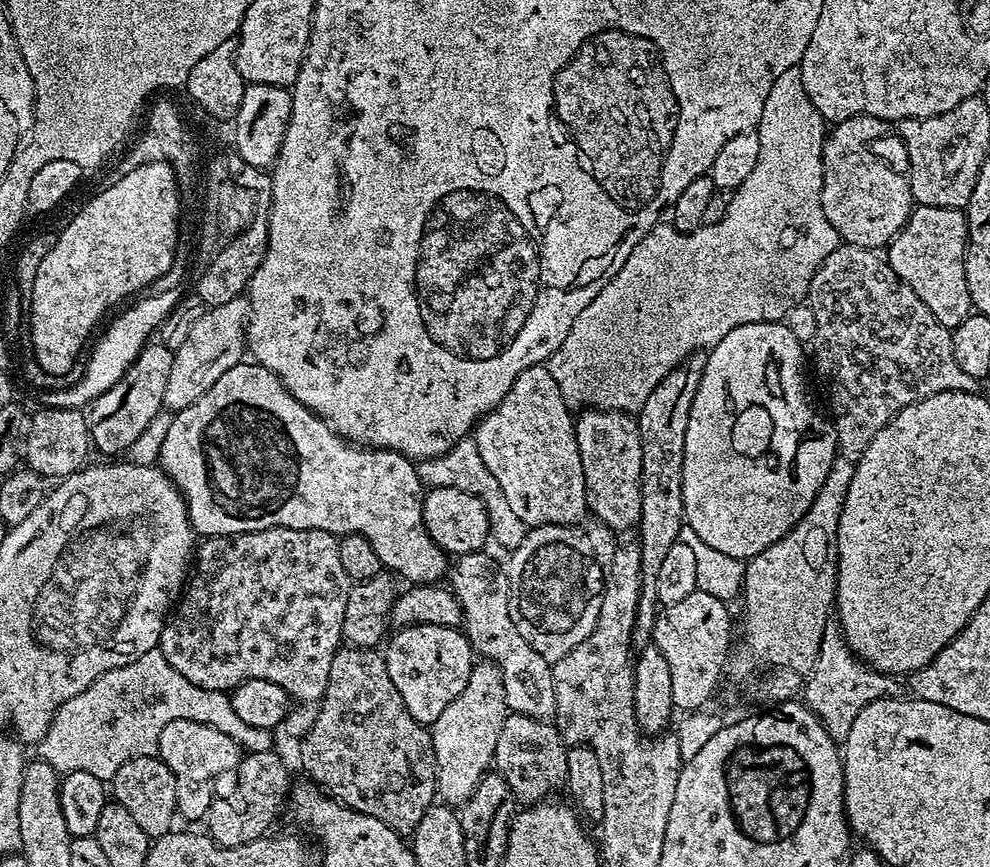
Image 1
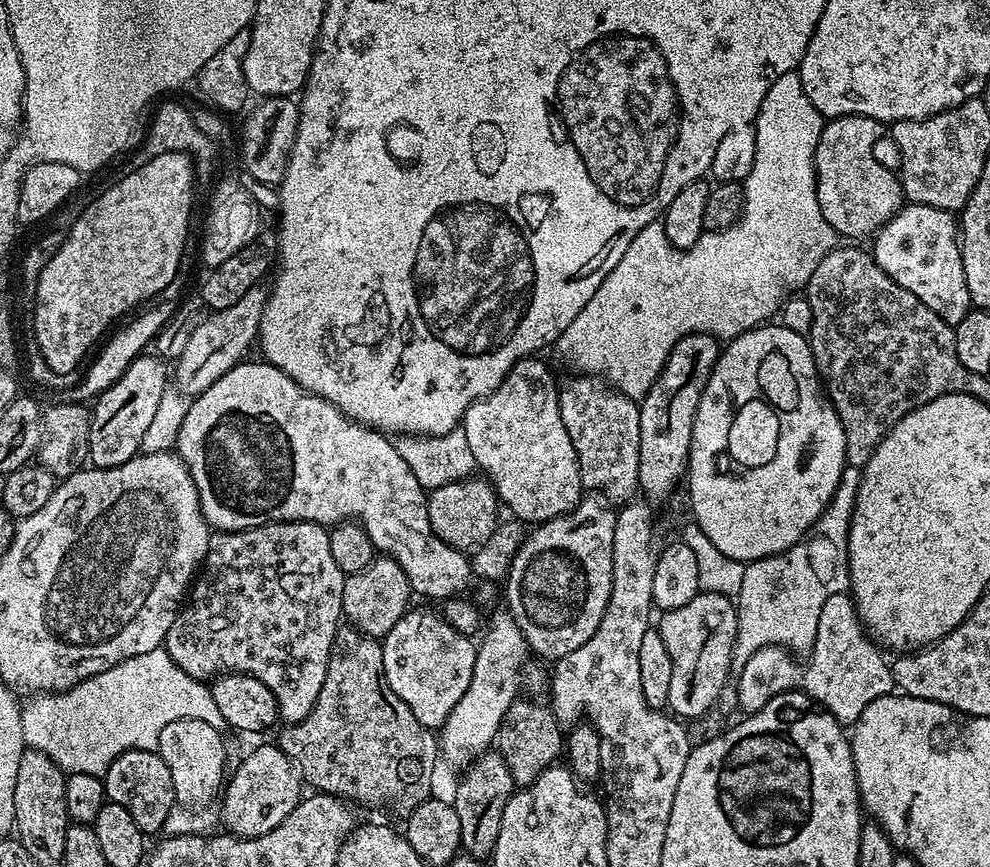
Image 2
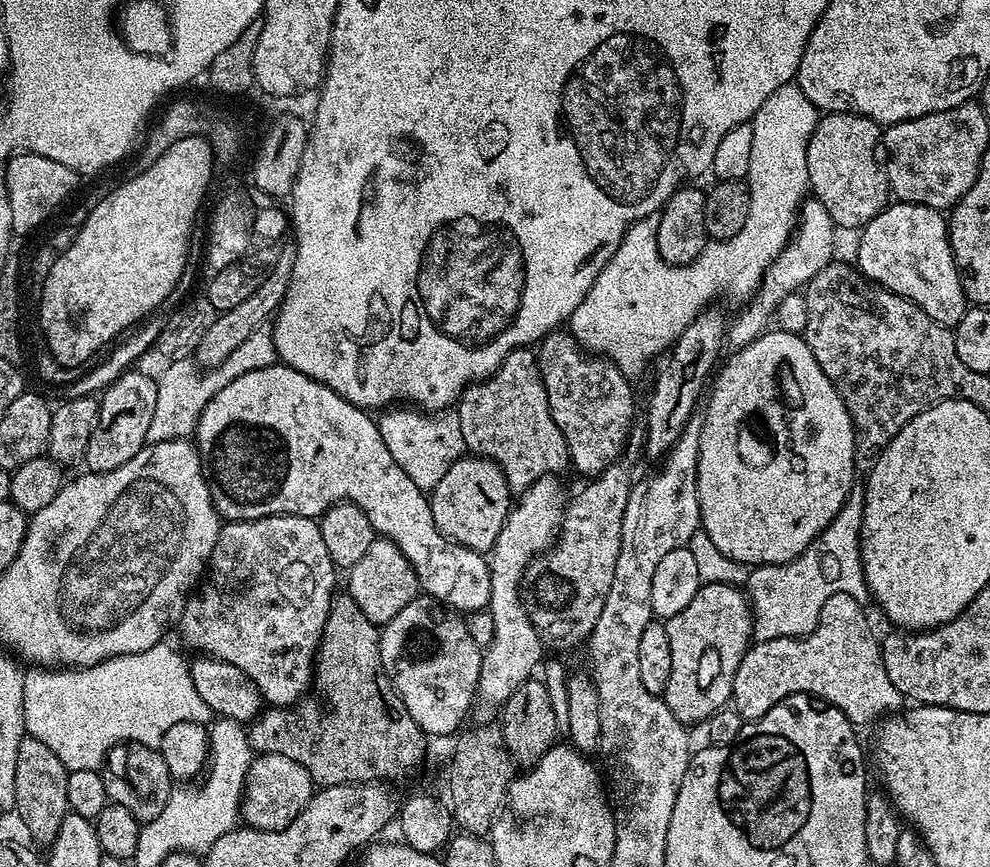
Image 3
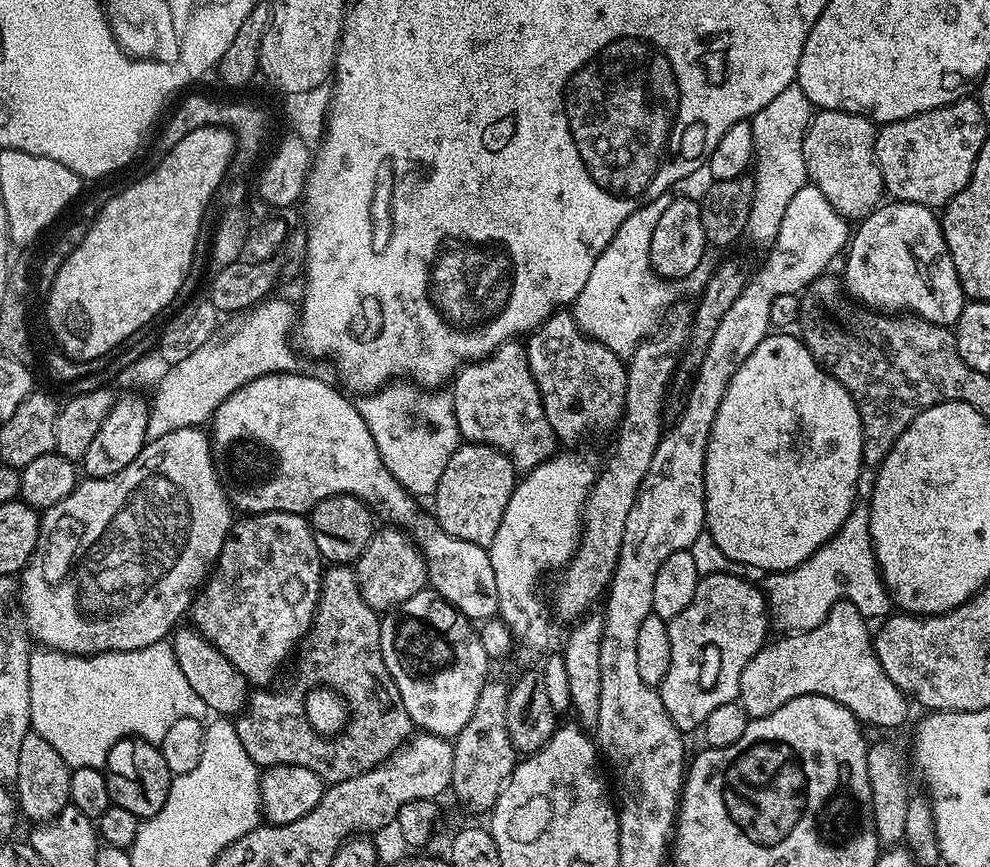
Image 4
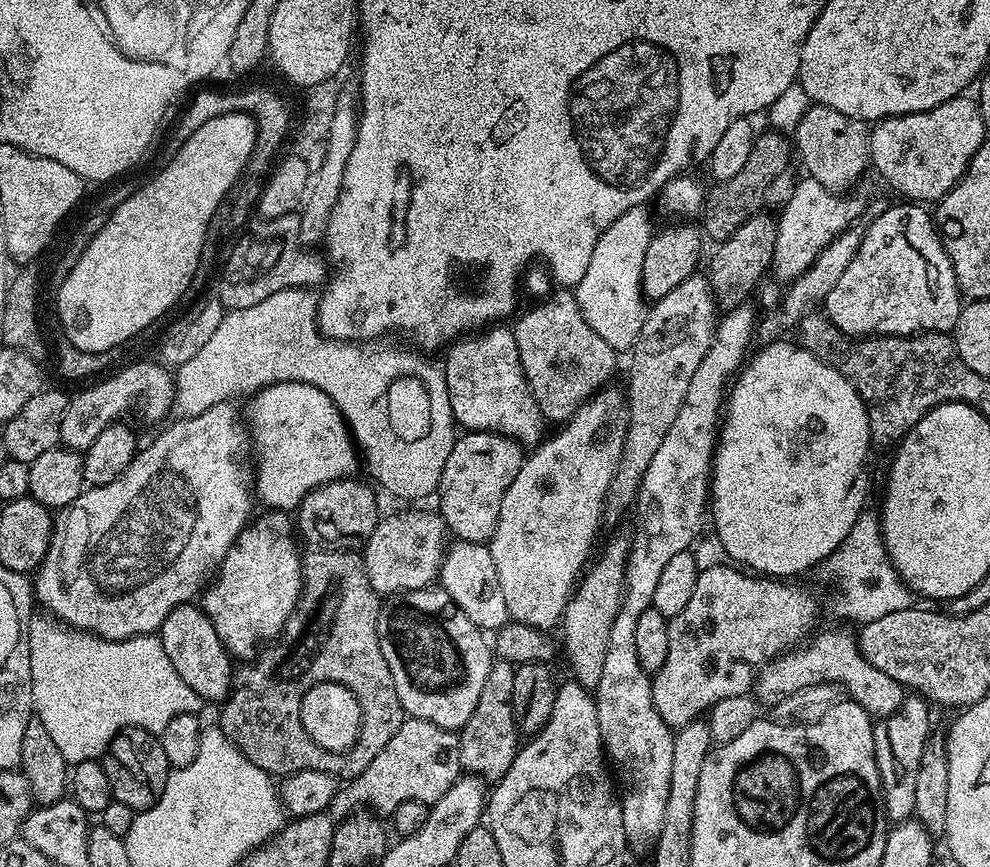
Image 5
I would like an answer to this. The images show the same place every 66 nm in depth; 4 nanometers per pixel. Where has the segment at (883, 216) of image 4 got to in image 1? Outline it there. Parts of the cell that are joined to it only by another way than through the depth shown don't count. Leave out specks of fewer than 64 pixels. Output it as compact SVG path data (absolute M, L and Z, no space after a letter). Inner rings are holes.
M922 204L913 207L906 226L886 249L886 259L894 274L930 306L930 314L949 330L959 326L973 311L964 269L968 245L968 218L961 209Z

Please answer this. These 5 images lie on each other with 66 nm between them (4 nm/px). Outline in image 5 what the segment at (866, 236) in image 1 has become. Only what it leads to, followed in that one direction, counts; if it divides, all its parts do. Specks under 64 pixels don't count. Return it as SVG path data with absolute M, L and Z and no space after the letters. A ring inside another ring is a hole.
M813 103L806 110L806 114L802 114L802 122L798 122L794 133L794 152L802 163L809 177L818 182L822 182L822 186L826 186L826 190L837 194L848 194L853 191L852 188L860 180L860 175L864 171L869 171L870 157L868 155L868 133L869 125L863 120L855 120L846 114L842 114L838 110L834 110L825 104Z

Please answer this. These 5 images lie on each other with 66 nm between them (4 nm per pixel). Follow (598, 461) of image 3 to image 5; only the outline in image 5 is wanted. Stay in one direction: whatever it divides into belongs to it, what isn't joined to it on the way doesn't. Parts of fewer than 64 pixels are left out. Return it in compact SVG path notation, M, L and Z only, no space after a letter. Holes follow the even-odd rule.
M557 287L552 299L526 311L513 325L515 341L527 384L547 421L567 423L585 401L605 387L616 370L618 354L608 342L591 330L582 316L576 295L567 287Z

